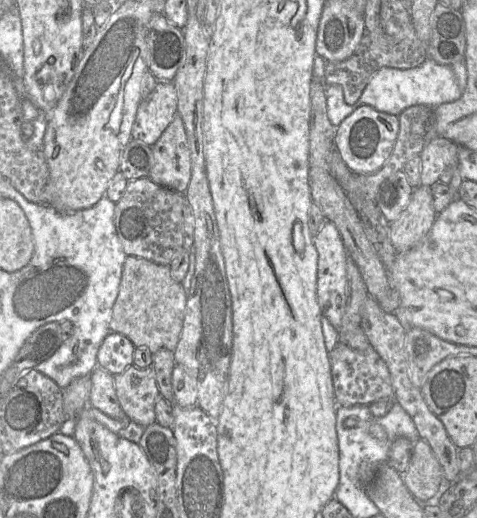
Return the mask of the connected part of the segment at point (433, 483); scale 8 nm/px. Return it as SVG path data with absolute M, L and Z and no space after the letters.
M419 439L413 444L409 465L402 475L405 486L417 501L428 502L443 488L443 471L429 444Z

